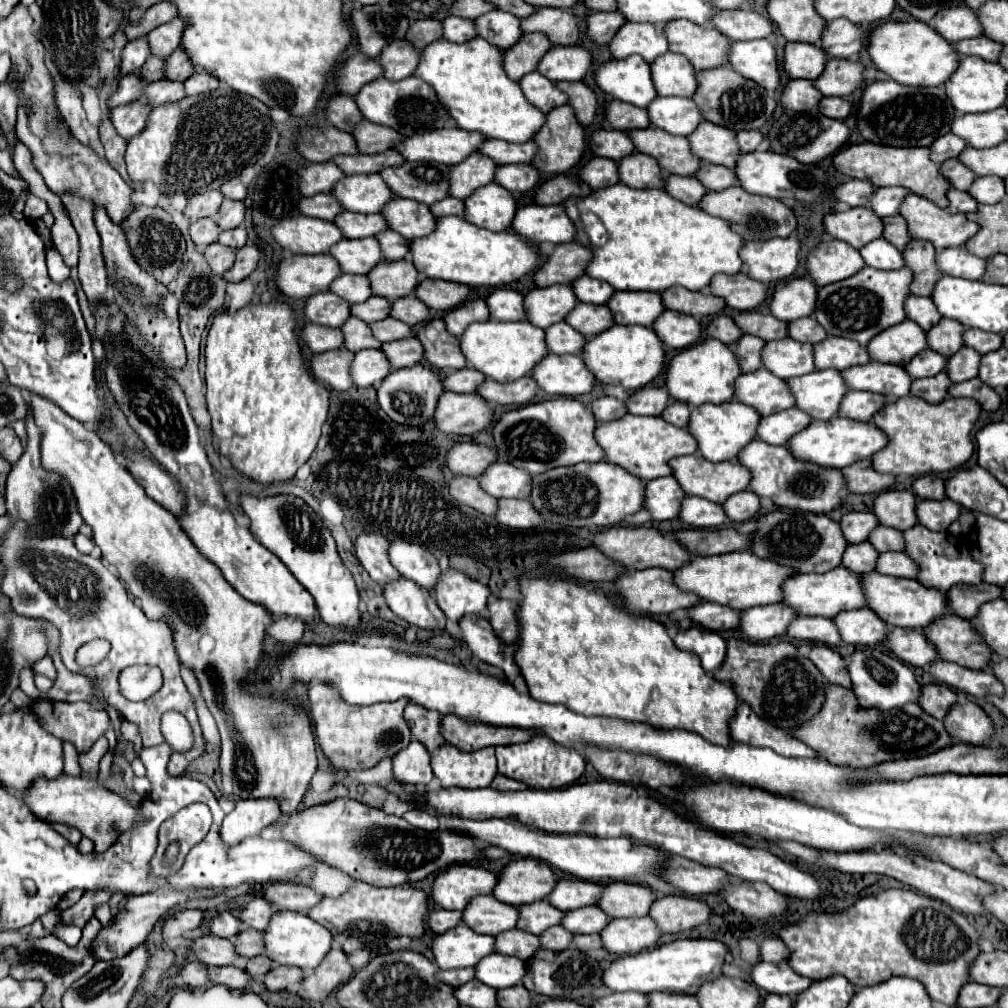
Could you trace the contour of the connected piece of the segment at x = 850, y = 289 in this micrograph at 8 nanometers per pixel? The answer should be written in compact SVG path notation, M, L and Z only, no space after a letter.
M864 266L856 276L822 286L818 290L818 300L812 316L826 330L828 336L842 336L868 344L882 330L900 324L906 318L904 300L910 294L908 286L912 282L912 270L876 270Z

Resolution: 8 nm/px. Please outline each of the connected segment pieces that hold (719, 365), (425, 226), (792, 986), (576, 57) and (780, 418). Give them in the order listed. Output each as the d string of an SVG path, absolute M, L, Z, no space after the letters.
M706 338L702 342L692 344L690 348L678 352L668 368L666 368L666 388L670 398L700 406L706 402L722 404L726 400L732 400L734 396L734 380L740 376L740 364L736 360L736 354L722 344L720 340Z
M392 198L380 214L388 220L388 228L402 234L406 240L428 236L436 226L436 218L430 208L408 198Z
M756 962L750 970L750 978L752 982L772 994L788 994L788 996L796 996L800 992L804 992L812 980L796 974L792 968L788 968L786 962Z
M554 46L538 62L536 72L548 80L582 80L592 66L592 56L580 46Z
M788 408L784 412L776 412L772 416L764 416L760 418L760 428L756 432L756 436L766 442L766 444L786 444L788 438L792 438L794 434L798 434L800 430L804 430L810 424L810 416L802 410Z

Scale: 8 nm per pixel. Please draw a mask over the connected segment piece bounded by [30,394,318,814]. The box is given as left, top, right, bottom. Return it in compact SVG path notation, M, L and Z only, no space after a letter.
M36 394L30 398L30 406L38 428L42 430L42 466L58 472L72 486L78 510L94 532L94 542L100 546L102 556L108 562L116 562L118 572L128 580L130 592L140 602L144 614L152 620L160 618L172 628L180 662L198 678L202 698L216 718L222 736L220 770L232 780L232 792L240 798L278 798L284 814L298 810L318 766L310 718L298 700L256 696L244 688L244 678L256 672L258 660L264 654L266 628L274 622L272 616L268 616L260 604L252 604L232 590L222 572L212 566L210 560L202 558L180 528L176 516L146 496L144 488L122 464L116 462L110 446L102 442L94 430L90 432L82 422L70 418L56 404Z

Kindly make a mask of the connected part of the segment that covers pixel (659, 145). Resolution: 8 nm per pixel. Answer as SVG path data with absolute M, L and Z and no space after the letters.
M648 126L644 130L630 130L628 138L632 138L636 152L656 158L660 168L670 174L692 176L702 164L700 158L690 152L690 144L684 136L672 136Z

